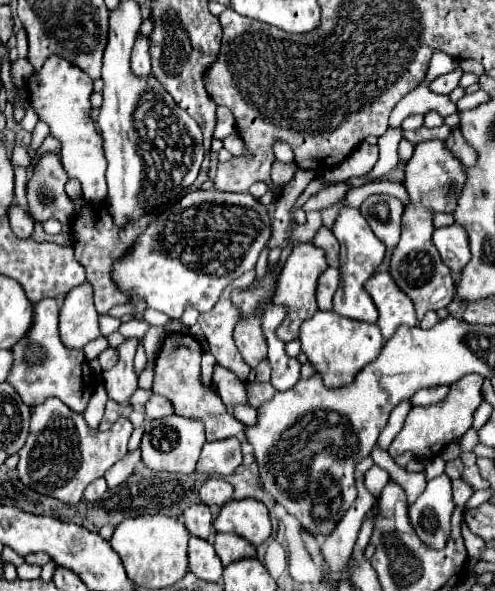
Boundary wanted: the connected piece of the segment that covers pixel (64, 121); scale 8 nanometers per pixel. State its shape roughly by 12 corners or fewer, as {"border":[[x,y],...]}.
{"border":[[49,56],[29,86],[39,120],[85,202],[103,202],[107,162],[91,120],[93,80]]}

